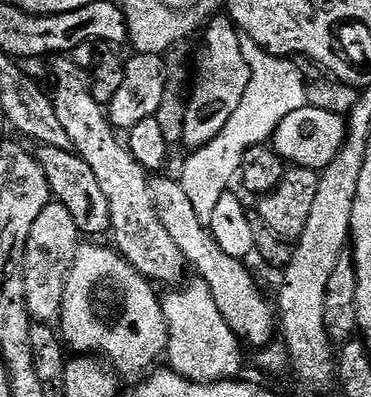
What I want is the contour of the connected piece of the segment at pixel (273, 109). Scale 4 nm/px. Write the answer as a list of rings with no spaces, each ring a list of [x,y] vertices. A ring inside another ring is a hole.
[[[241,35],[240,41],[242,42],[242,54],[250,66],[250,86],[246,86],[246,94],[242,98],[242,103],[238,105],[238,110],[234,110],[234,114],[230,114],[230,122],[226,122],[222,134],[218,134],[218,138],[211,140],[204,148],[195,149],[191,153],[192,157],[185,162],[184,169],[178,173],[182,190],[186,190],[186,194],[190,194],[190,202],[194,202],[194,210],[197,211],[199,220],[207,224],[211,223],[213,218],[214,206],[218,206],[221,198],[231,189],[228,187],[231,186],[232,180],[234,184],[237,179],[244,152],[250,150],[250,146],[255,144],[269,143],[275,137],[278,126],[287,116],[294,114],[294,110],[309,107],[300,65],[295,59],[270,54],[266,50],[262,50],[262,46],[258,46],[258,42],[254,42],[254,38],[246,35]]]

